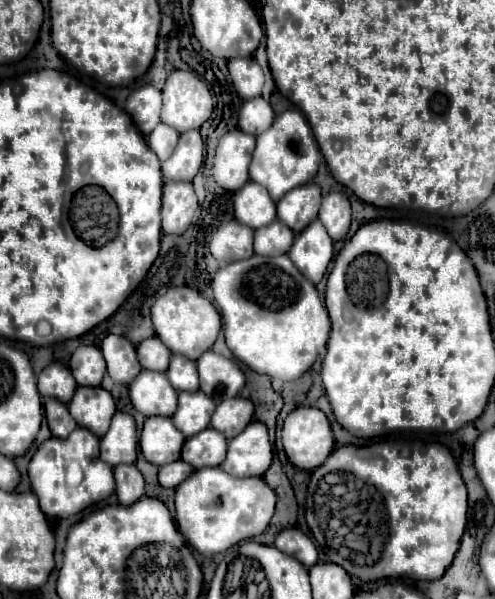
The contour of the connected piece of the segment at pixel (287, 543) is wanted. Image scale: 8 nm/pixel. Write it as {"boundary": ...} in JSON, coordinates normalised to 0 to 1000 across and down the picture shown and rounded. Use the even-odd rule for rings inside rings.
{"boundary":[[[600,880],[572,883],[556,900],[556,913],[564,920],[596,930],[600,937],[608,937],[616,947],[628,947],[640,940],[640,917],[636,917],[632,903]]]}

